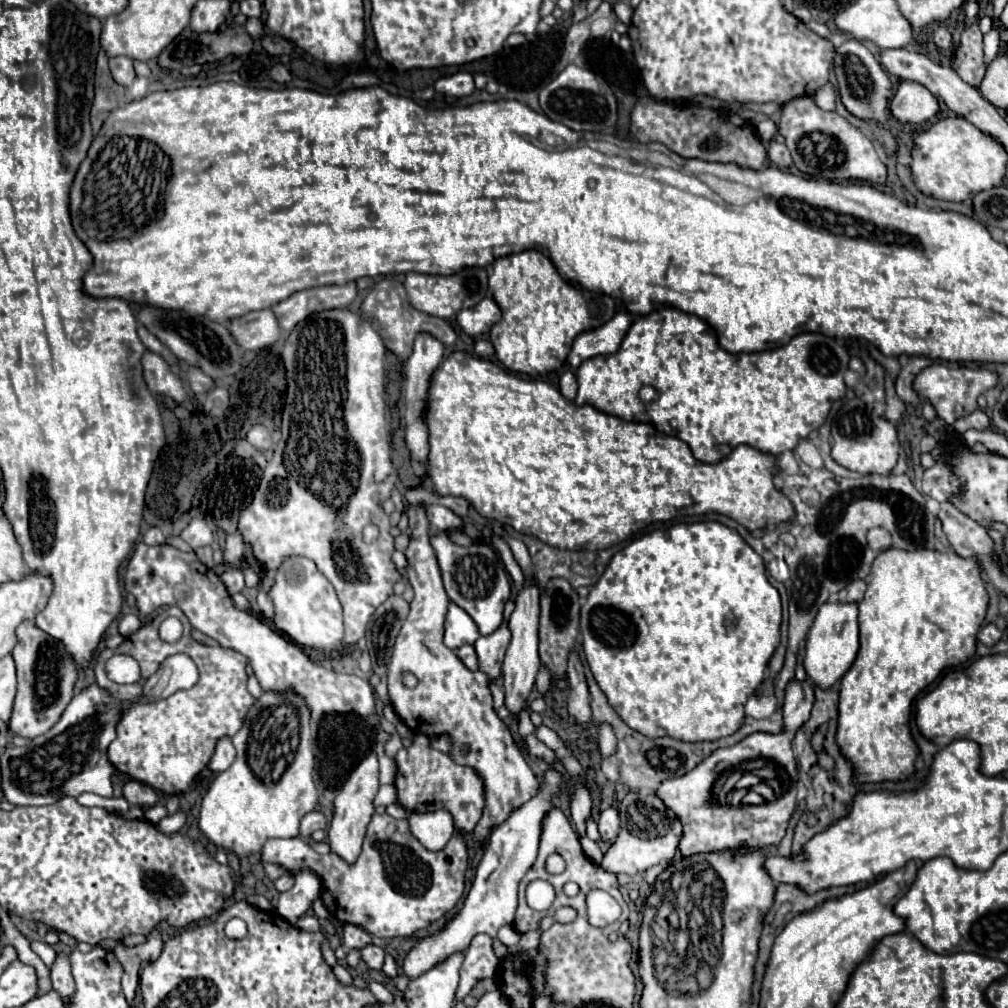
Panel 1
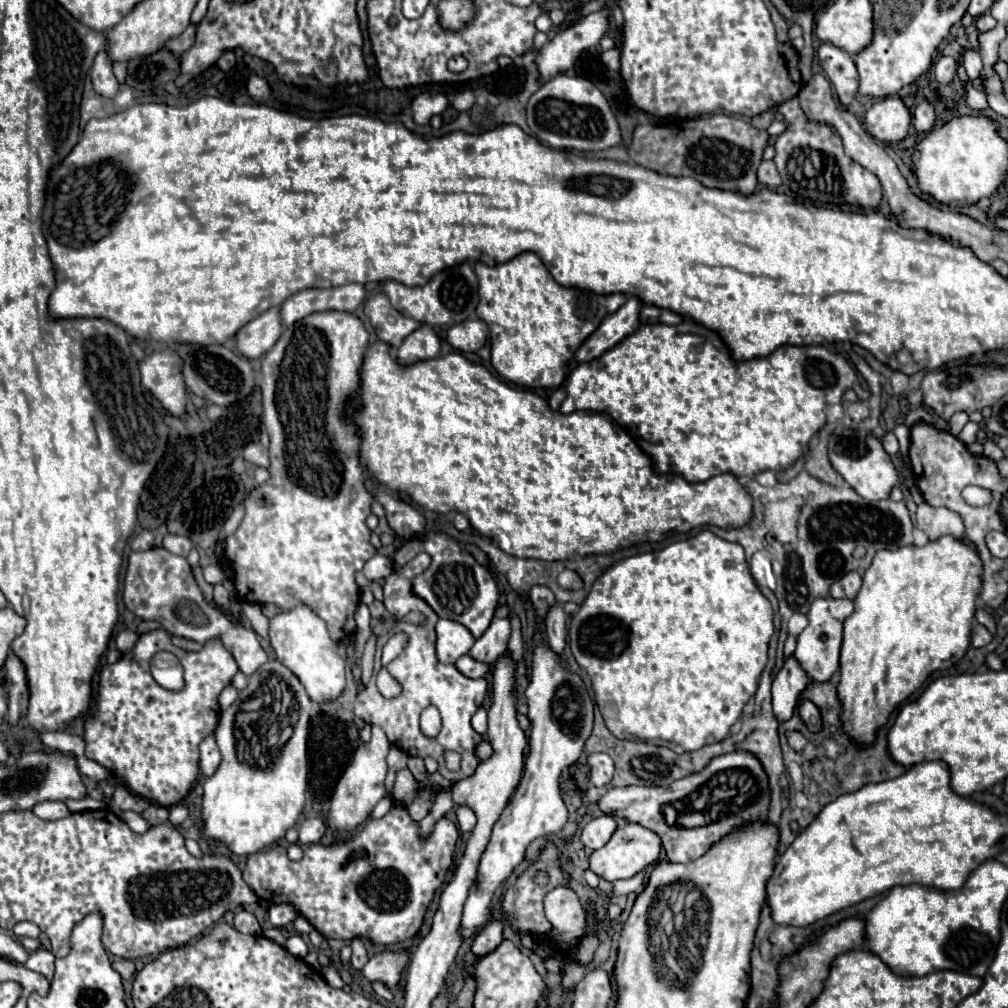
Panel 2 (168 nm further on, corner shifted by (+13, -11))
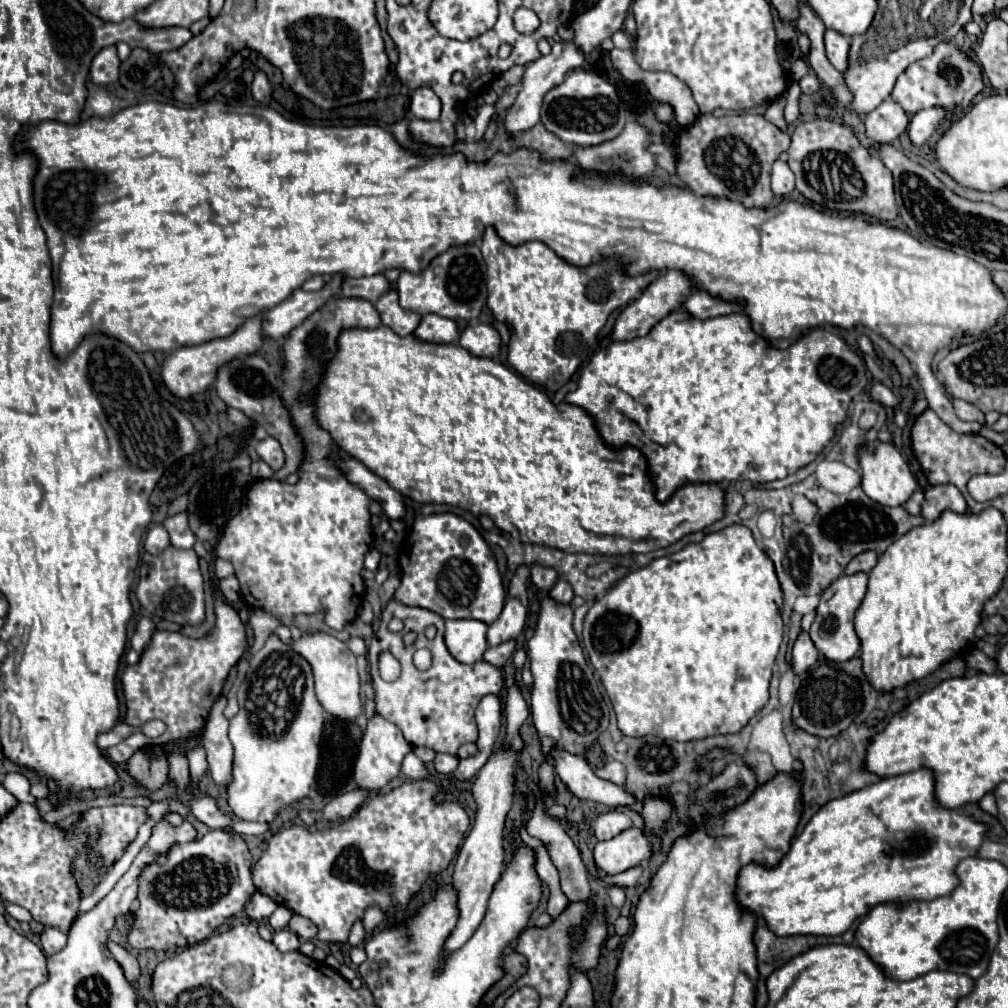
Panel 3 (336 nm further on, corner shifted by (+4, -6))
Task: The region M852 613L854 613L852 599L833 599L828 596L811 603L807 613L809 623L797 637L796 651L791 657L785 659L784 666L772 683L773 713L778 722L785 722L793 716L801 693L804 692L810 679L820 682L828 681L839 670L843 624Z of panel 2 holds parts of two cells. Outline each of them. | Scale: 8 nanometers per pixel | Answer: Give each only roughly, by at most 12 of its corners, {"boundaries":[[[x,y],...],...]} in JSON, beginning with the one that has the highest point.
{"boundaries":[[[852,599],[811,603],[796,660],[813,681],[839,670]],[[795,655],[771,688],[778,722],[793,716],[809,680]]]}

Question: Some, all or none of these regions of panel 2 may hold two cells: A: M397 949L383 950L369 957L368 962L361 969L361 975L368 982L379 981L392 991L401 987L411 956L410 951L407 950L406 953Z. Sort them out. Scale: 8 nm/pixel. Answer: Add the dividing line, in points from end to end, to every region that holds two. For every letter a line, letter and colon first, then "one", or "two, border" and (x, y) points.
A: one

